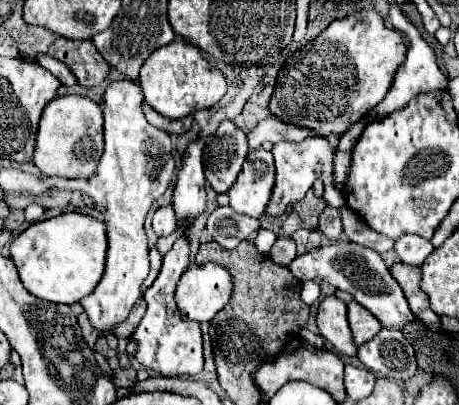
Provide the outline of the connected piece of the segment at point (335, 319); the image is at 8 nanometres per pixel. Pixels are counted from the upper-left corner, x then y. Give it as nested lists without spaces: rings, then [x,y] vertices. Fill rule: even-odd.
[[[329,296],[319,304],[317,326],[323,340],[327,340],[339,354],[343,356],[357,354],[357,344],[347,324],[347,310],[341,300],[337,300],[335,296]]]

